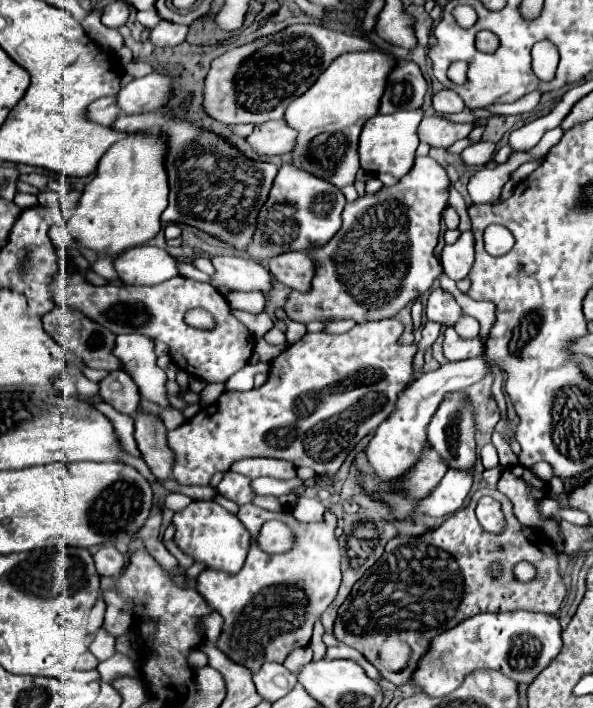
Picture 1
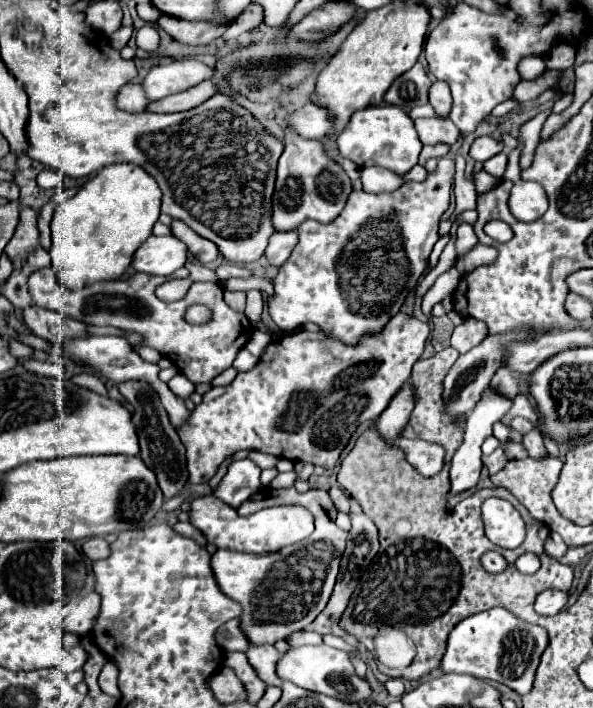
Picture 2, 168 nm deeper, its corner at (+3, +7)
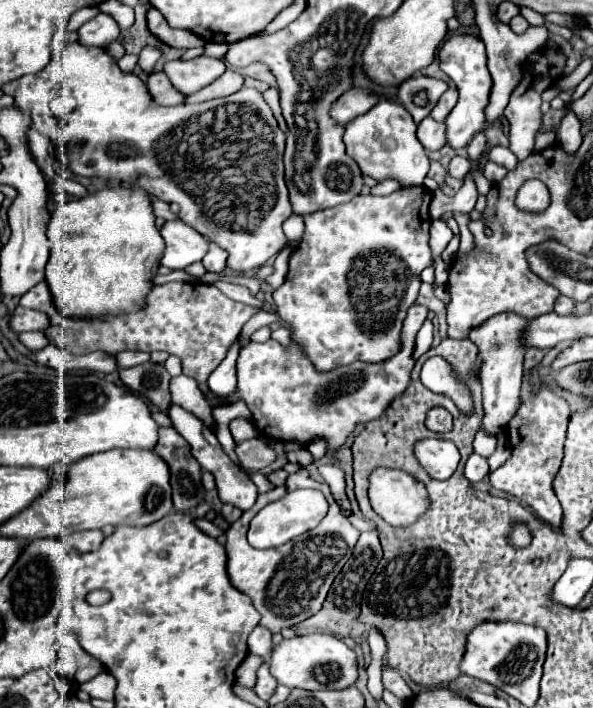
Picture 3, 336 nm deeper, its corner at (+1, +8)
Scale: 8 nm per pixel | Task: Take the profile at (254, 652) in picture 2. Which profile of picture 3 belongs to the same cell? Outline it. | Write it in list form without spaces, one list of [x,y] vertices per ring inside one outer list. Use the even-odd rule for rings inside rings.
[[[257,625],[251,635],[249,635],[249,653],[255,653],[255,655],[261,655],[265,659],[269,659],[271,651],[273,651],[273,643],[271,643],[271,633],[269,629],[263,629],[261,625]]]

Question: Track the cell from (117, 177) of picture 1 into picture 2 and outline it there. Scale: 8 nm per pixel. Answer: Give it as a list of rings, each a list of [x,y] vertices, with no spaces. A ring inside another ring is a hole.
[[[113,164],[101,168],[93,178],[89,178],[73,198],[55,208],[50,222],[51,268],[57,272],[59,282],[67,288],[79,288],[99,280],[117,280],[127,270],[131,254],[151,236],[153,224],[161,214],[161,196],[157,180],[149,172],[141,170],[141,166]]]

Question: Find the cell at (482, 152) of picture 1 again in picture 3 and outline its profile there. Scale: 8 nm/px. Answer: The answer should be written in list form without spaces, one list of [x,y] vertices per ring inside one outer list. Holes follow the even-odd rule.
[[[479,131],[479,133],[471,139],[471,143],[467,145],[467,153],[469,153],[469,159],[471,159],[471,161],[481,159],[483,155],[487,155],[487,153],[489,153],[487,137],[485,137],[485,133],[483,133],[483,131]]]

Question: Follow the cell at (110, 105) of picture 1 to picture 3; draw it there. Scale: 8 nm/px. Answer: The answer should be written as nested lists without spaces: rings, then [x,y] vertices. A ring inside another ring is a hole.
[[[151,73],[149,79],[147,79],[147,87],[153,95],[153,99],[159,103],[159,105],[179,105],[179,103],[185,103],[183,93],[177,93],[177,89],[171,85],[169,77],[165,73]]]

